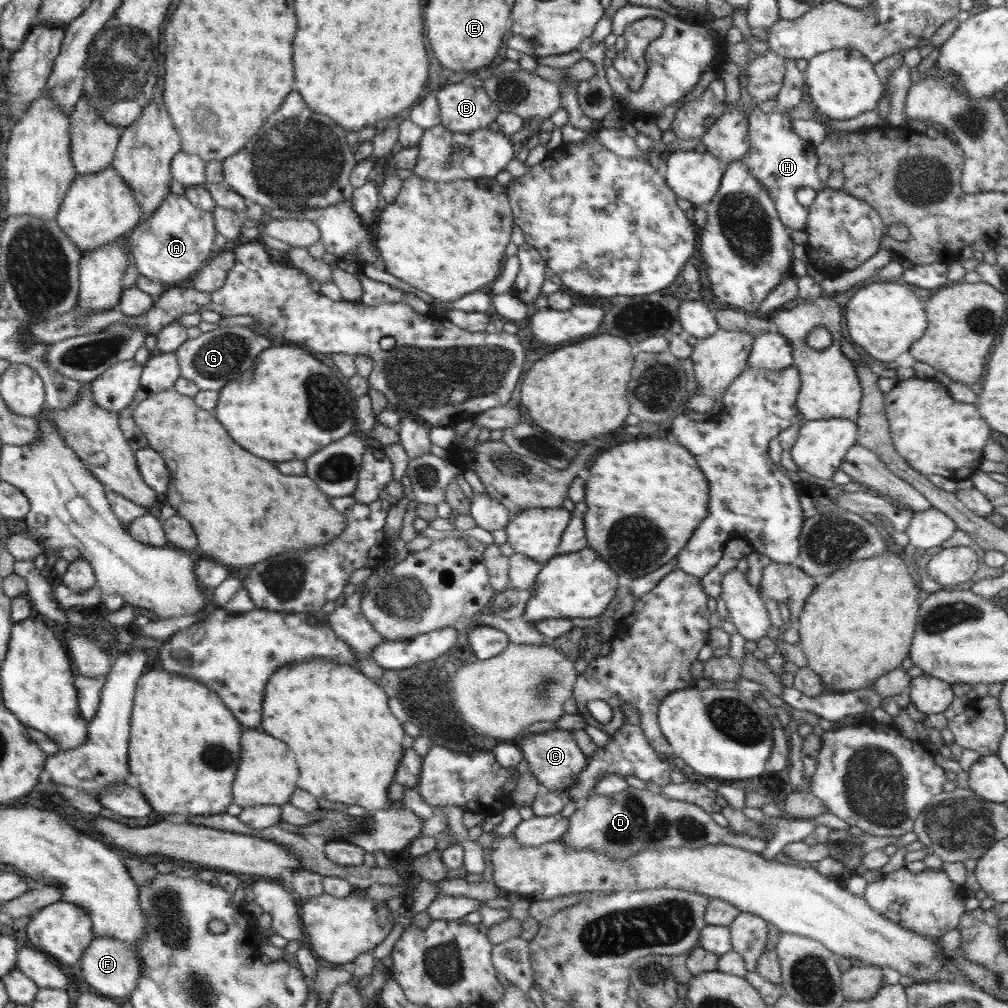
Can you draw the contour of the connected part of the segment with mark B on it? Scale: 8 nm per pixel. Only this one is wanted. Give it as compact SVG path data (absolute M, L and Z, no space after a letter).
M448 84L434 95L439 102L441 125L452 132L488 129L500 114L500 109L482 87Z

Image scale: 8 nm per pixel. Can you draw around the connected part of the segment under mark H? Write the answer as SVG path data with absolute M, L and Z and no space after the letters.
M754 106L749 116L748 138L750 149L742 162L748 171L766 188L771 202L775 205L782 224L792 230L805 230L808 220L808 207L802 206L796 199L796 192L802 188L812 188L816 192L824 184L819 178L818 156L815 147L796 134L790 117L782 113L764 113Z

